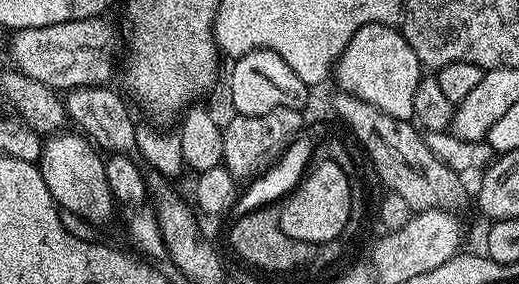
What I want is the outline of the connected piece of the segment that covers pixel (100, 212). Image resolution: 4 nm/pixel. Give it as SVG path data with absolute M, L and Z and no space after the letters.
M65 133L51 134L44 139L39 159L43 184L47 184L47 192L51 192L51 196L64 213L77 214L91 224L98 224L97 222L105 221L115 208L104 171L106 159L85 134Z

